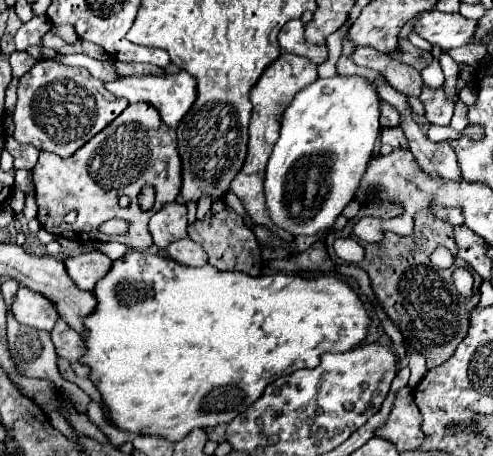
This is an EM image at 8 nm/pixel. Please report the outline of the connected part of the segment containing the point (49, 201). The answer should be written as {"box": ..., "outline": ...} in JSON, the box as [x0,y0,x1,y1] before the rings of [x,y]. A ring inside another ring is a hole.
{"box":[33,104,181,250],"outline":[[[129,104],[117,122],[111,122],[101,134],[89,140],[73,158],[57,158],[55,154],[41,152],[39,162],[33,170],[33,182],[39,204],[39,222],[53,234],[77,242],[93,240],[117,240],[129,250],[147,250],[153,240],[147,230],[149,218],[161,210],[165,204],[177,200],[177,190],[181,190],[181,158],[177,158],[177,138],[173,128],[161,122],[157,110],[149,104]],[[145,186],[155,190],[155,204],[151,210],[139,208],[139,194]],[[129,196],[133,206],[121,208],[119,198]],[[67,212],[77,212],[75,224],[63,224]],[[121,218],[129,222],[129,230],[123,236],[105,236],[99,232],[99,224]],[[81,234],[81,236],[67,236]]]}

